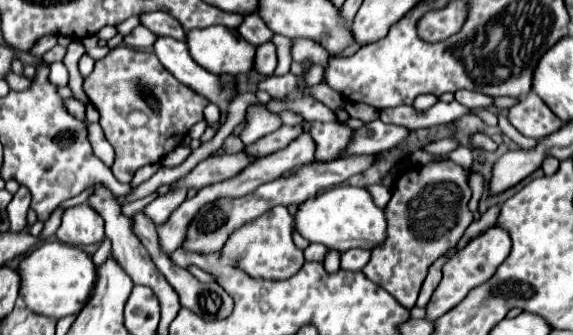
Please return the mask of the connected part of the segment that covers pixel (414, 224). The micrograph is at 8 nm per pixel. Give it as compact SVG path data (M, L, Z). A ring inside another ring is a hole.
M438 161L404 171L394 183L392 199L384 209L388 213L388 237L384 245L372 249L372 257L362 273L386 289L400 305L412 309L428 267L444 255L444 251L452 249L472 223L468 199L470 187L466 183L466 171L454 161Z

